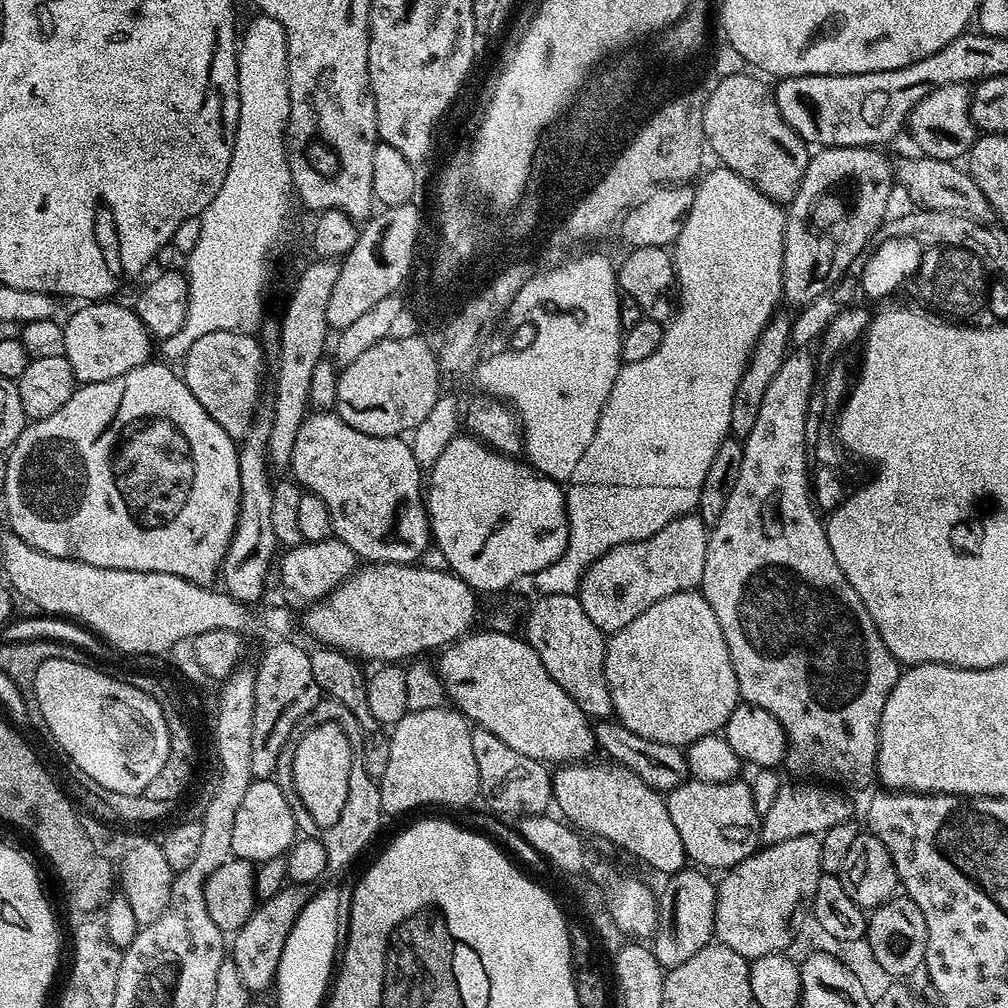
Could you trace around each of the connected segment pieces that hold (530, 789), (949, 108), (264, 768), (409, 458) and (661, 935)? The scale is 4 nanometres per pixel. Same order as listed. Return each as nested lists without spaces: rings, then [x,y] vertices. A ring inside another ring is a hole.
[[[479,726],[473,727],[470,743],[474,750],[474,762],[478,762],[479,799],[485,800],[493,813],[504,818],[542,816],[553,807],[553,773],[549,765],[534,758],[526,758],[526,754],[506,746],[498,734],[490,734],[490,730]]]
[[[947,84],[928,92],[908,116],[907,135],[912,135],[919,151],[932,160],[959,161],[967,157],[978,137],[978,129],[970,114],[970,88],[968,84]]]
[[[280,638],[264,652],[260,665],[255,665],[254,738],[250,738],[250,770],[253,777],[268,778],[275,773],[278,754],[286,746],[286,738],[294,726],[321,699],[322,693],[310,670],[310,652],[299,648],[288,638]]]
[[[316,410],[305,416],[298,430],[297,441],[294,442],[294,454],[290,465],[291,479],[300,485],[304,492],[312,492],[315,496],[320,496],[322,502],[326,502],[326,510],[330,510],[330,522],[332,523],[332,536],[337,540],[346,542],[350,550],[361,561],[373,562],[375,564],[416,564],[421,559],[423,553],[430,545],[430,525],[428,523],[428,510],[426,507],[426,492],[422,487],[422,469],[420,463],[414,458],[411,443],[407,439],[399,436],[371,436],[362,434],[362,430],[354,430],[342,418],[332,410]]]
[[[685,866],[680,872],[671,873],[664,884],[664,889],[658,892],[658,907],[656,909],[656,930],[650,937],[650,947],[654,958],[666,970],[682,966],[698,950],[713,943],[716,927],[717,885],[707,871],[696,866]]]

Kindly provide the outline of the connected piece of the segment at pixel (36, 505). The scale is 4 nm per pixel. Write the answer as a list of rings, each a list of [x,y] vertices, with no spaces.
[[[149,362],[134,370],[126,370],[118,378],[110,378],[106,382],[80,384],[73,392],[66,406],[54,410],[50,418],[31,421],[7,453],[6,490],[2,494],[4,508],[8,511],[7,527],[22,542],[34,546],[34,550],[42,550],[42,554],[50,554],[58,558],[70,558],[78,562],[86,562],[90,566],[102,566],[114,570],[142,570],[143,572],[161,572],[162,574],[178,574],[182,578],[192,580],[195,584],[211,585],[217,579],[220,565],[232,541],[236,529],[236,519],[240,509],[240,487],[238,486],[238,451],[237,441],[202,410],[198,398],[190,394],[190,386],[186,386],[183,375],[164,364]]]

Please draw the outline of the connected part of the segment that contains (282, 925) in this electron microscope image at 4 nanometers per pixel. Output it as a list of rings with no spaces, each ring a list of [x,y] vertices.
[[[285,890],[274,894],[274,898],[257,903],[247,922],[237,930],[230,940],[230,958],[234,966],[238,966],[238,974],[247,986],[249,993],[264,992],[273,987],[278,974],[278,962],[282,958],[282,946],[286,946],[286,938],[290,938],[290,930],[294,930],[294,922],[298,922],[298,914],[306,899],[303,891]]]

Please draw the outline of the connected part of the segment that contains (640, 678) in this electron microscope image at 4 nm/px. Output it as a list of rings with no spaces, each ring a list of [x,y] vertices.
[[[700,590],[670,594],[670,598],[662,598],[662,602],[654,602],[650,610],[642,610],[630,626],[611,633],[604,649],[604,677],[612,695],[615,719],[624,724],[626,730],[642,734],[642,738],[666,742],[675,748],[717,735],[730,714],[734,714],[736,705],[741,703],[738,678],[730,662],[722,626],[718,626],[718,614],[714,614]]]

